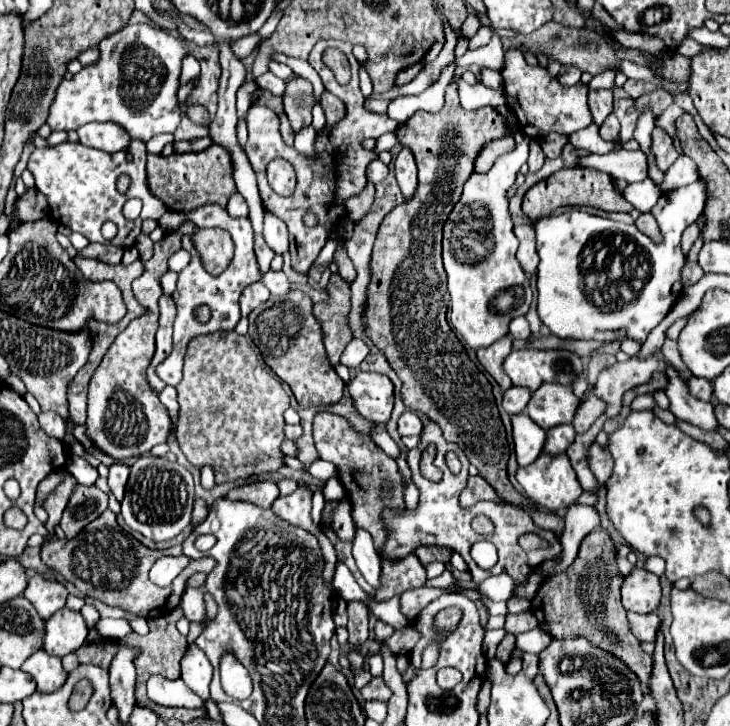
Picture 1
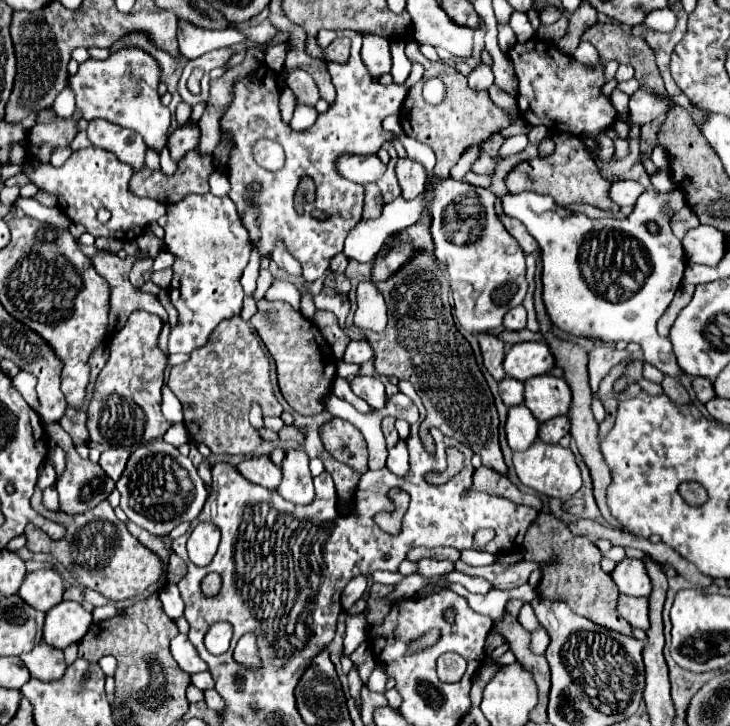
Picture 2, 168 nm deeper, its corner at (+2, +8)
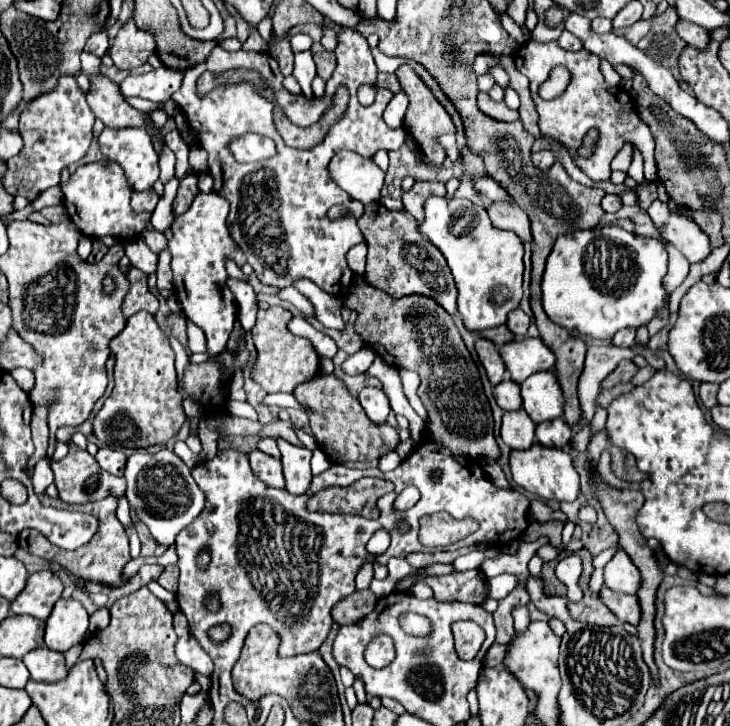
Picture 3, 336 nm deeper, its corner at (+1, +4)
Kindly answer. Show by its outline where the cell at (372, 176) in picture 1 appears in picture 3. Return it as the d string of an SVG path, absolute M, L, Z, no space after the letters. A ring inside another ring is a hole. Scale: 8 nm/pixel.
M338 152L330 162L334 182L362 204L378 202L384 186L384 172L370 160L354 152Z

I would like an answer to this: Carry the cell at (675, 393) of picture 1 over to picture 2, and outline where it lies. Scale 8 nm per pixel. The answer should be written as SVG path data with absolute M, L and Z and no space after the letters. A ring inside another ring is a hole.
M647 190L639 196L635 210L625 220L589 218L581 212L571 212L567 208L557 206L551 196L535 192L521 192L517 196L507 194L501 198L501 202L505 214L521 220L527 226L529 234L539 242L543 260L543 302L551 322L567 334L583 336L595 342L619 342L619 340L637 342L643 350L645 362L659 368L665 376L671 376L681 382L685 372L675 360L669 338L661 338L657 334L655 324L663 316L665 308L671 304L683 280L683 270L687 266L681 240L677 240L671 232L671 216L677 210L681 210L681 206L687 206L685 194L681 194L681 190L673 192ZM647 220L653 220L661 226L661 232L657 236L651 236L647 232L645 228Z

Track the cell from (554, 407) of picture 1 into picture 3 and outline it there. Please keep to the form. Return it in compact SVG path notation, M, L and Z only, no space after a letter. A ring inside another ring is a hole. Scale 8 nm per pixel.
M552 370L532 374L522 382L522 406L536 424L562 416L564 398Z

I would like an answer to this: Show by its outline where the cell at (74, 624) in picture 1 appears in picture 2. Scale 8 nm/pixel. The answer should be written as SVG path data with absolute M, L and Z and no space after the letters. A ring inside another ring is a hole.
M61 602L51 608L45 616L43 640L59 650L65 650L69 644L79 642L89 630L93 618L79 602Z

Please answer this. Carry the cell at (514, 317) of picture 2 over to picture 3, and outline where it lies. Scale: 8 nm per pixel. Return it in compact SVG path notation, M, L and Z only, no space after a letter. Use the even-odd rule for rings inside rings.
M516 308L516 310L512 310L512 312L508 314L506 326L508 326L508 330L510 330L512 334L516 334L516 336L522 338L522 336L526 336L526 332L528 332L530 318L528 318L520 308Z

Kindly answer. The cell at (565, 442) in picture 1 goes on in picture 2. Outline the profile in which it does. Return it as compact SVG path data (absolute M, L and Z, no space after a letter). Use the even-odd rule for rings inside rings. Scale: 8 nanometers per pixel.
M557 416L539 426L539 440L547 442L547 444L557 444L565 434L569 434L569 418L567 416Z

